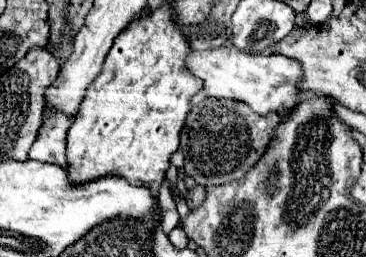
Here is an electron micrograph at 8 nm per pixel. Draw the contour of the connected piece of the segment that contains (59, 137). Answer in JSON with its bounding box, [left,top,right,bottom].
[30,109,72,163]

